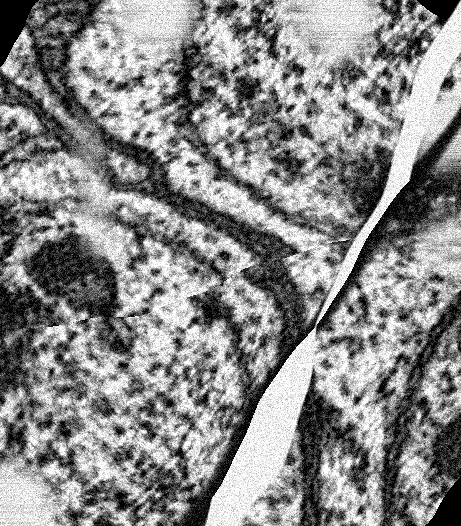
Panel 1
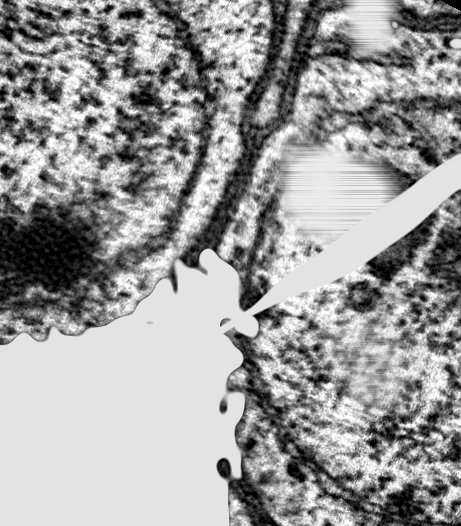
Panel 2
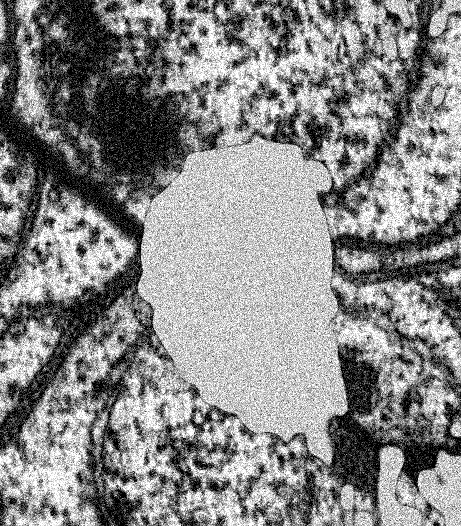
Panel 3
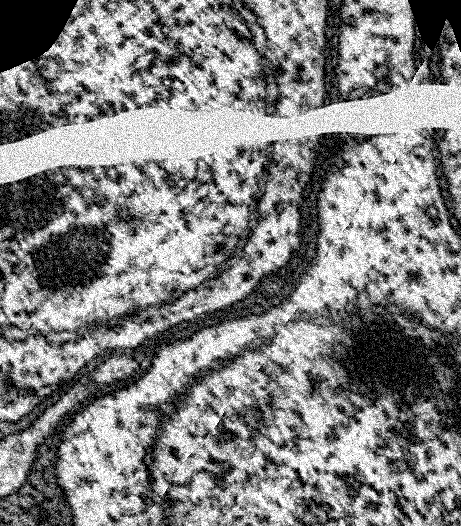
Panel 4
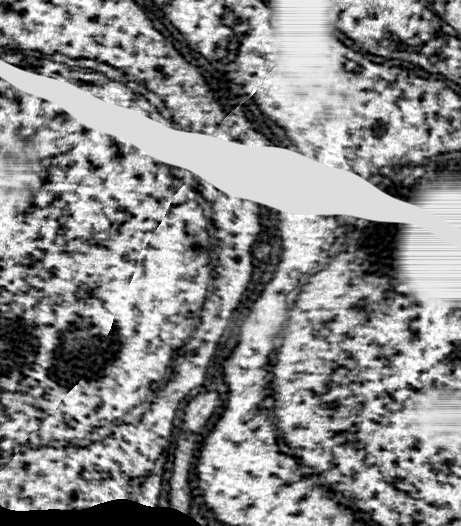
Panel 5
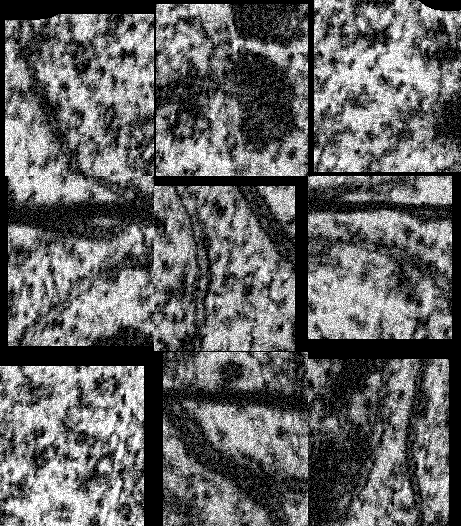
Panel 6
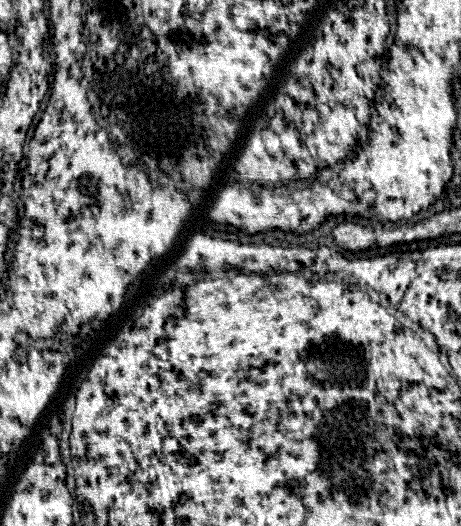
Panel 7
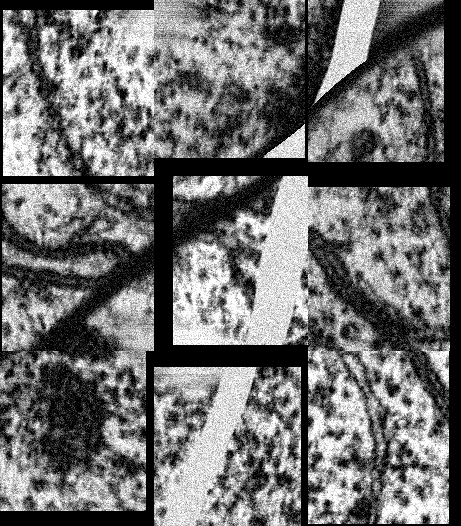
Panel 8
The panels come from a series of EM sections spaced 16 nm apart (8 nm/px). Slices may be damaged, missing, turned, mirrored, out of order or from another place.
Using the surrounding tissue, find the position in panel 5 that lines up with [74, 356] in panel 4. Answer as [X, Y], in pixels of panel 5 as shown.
[157, 422]

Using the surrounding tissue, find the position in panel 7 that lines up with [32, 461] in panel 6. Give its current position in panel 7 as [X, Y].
[253, 437]

